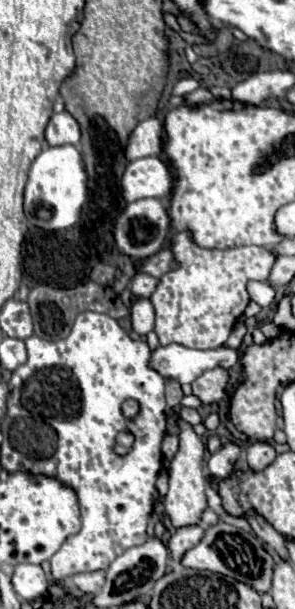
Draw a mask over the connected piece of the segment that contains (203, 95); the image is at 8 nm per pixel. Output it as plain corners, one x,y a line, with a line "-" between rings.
199,88
197,92
193,92
191,95
185,95
183,97
184,101
181,104
196,104
199,102
209,102
213,98
213,94
207,90
207,88

